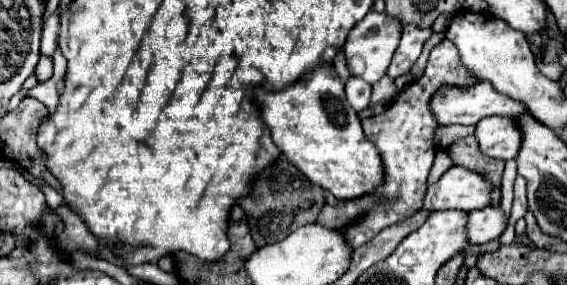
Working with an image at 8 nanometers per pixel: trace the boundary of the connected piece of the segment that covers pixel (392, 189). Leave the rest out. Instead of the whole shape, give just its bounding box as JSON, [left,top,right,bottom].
[342,38,474,248]

